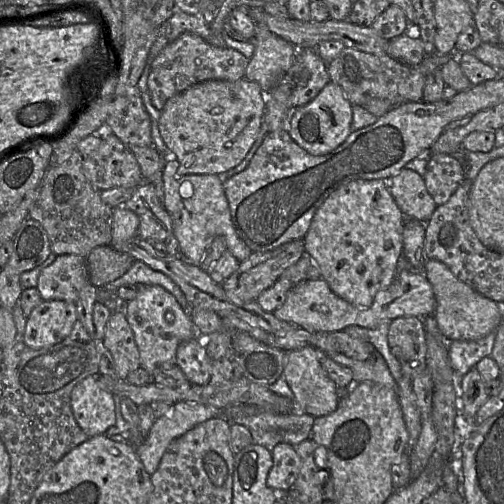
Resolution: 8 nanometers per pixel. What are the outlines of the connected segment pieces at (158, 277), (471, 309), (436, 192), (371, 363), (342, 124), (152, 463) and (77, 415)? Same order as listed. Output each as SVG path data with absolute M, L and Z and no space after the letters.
M135 261L131 268L114 282L112 288L127 284L159 285L172 294L181 308L191 314L191 309L180 287L165 274L155 271L141 261Z
M428 259L423 272L433 287L436 299L434 317L447 341L474 341L499 328L502 322L500 304L459 280L444 263L438 260Z
M430 154L424 176L428 193L437 206L445 204L464 178L462 162L453 155Z
M344 331L316 332L314 348L335 362L350 368L355 383L372 382L397 390L397 382L375 347Z
M330 81L308 104L295 108L287 123L291 138L314 156L325 155L338 148L352 132L352 103L343 89Z
M197 402L174 403L168 414L155 420L145 441L135 448L147 473L153 475L156 472L172 441L196 425L219 416L220 411L217 407Z
M88 376L75 385L71 408L76 422L89 437L105 434L116 422L113 394L100 386L97 376Z

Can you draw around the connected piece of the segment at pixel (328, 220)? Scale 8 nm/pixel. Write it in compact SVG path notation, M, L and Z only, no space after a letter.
M355 180L335 190L317 209L303 239L305 254L313 259L321 272L321 278L336 295L358 308L370 307L376 294L393 282L403 250L404 215L386 181L388 180Z

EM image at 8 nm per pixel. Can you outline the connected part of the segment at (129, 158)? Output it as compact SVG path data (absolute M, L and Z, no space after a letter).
M114 133L101 139L99 148L83 160L83 172L96 189L137 188L145 182L134 155Z

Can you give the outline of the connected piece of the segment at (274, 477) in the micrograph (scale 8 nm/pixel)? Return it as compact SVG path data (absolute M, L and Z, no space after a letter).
M278 443L270 447L273 465L267 476L267 485L276 493L288 491L295 483L301 460L293 445Z

